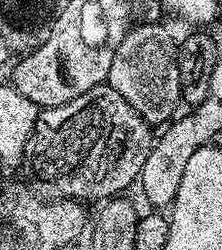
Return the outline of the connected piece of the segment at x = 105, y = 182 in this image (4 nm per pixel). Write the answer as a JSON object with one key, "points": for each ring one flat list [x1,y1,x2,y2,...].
{"points":[[108,84,88,88,84,96,76,96,76,100,68,100,68,104,56,104,39,109,38,119,32,128,32,136,28,136,28,144,24,144,21,173,26,173,25,181,35,191,41,192,45,197,72,198,87,200,109,200,123,193,122,186,135,185,136,179,144,168,144,160,148,160,148,152,152,145,151,123,145,122]]}

